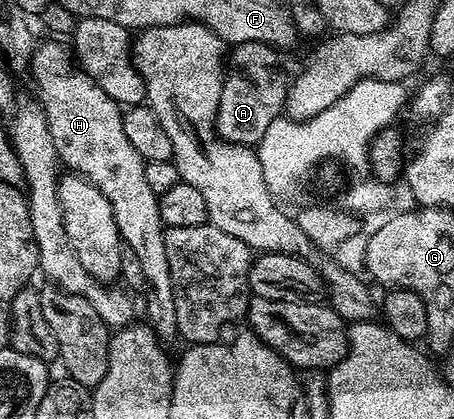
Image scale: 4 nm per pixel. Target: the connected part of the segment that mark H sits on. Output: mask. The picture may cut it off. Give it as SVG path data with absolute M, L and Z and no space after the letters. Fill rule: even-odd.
M47 38L38 43L32 55L30 78L35 79L37 99L43 105L57 146L60 165L74 175L82 176L113 206L113 222L117 222L119 239L137 254L147 283L146 323L164 346L180 339L177 330L177 306L173 298L173 278L169 274L169 254L165 254L165 225L159 209L159 197L145 182L147 164L125 138L124 109L93 78L77 67L73 52L66 43Z

